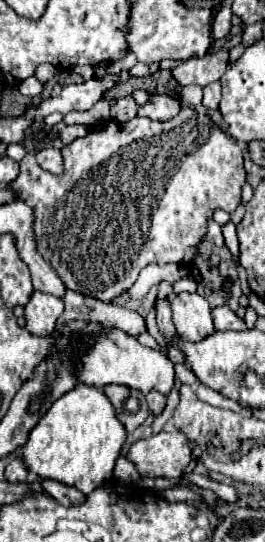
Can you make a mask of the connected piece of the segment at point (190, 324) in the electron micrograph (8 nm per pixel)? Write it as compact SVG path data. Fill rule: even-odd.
M180 293L172 301L174 325L180 339L196 343L208 335L212 335L212 315L208 301L198 293Z

